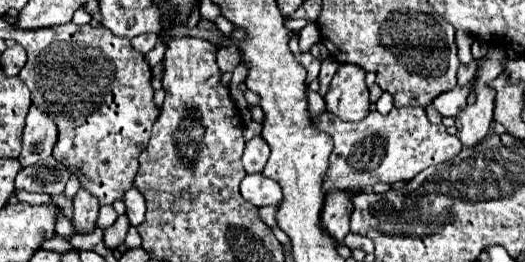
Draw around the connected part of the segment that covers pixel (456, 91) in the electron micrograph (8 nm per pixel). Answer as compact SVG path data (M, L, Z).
M474 79L466 85L456 85L452 91L446 91L442 95L438 95L438 99L434 99L436 109L444 115L444 117L456 117L464 107L466 107L466 97L470 95L474 85Z

